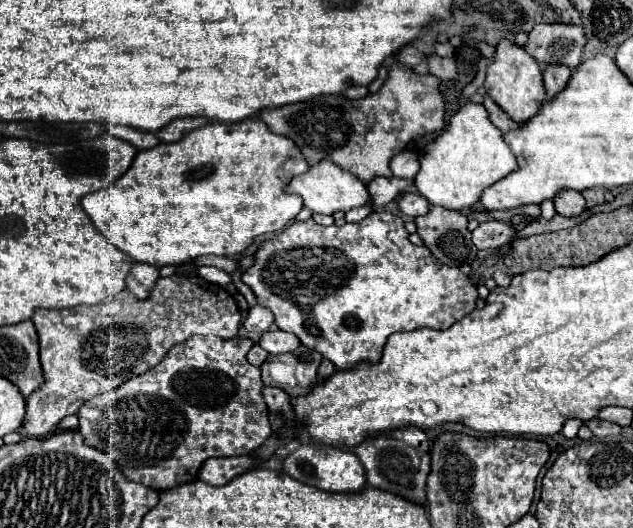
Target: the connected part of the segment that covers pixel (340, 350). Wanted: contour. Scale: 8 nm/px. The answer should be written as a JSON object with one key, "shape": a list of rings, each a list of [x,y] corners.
{"shape":[[[371,212],[365,220],[361,220],[359,224],[345,224],[345,226],[321,226],[315,220],[303,220],[303,222],[293,222],[287,230],[283,230],[279,236],[267,240],[261,244],[261,248],[255,252],[255,264],[251,268],[247,268],[241,274],[241,280],[255,292],[257,300],[261,306],[267,306],[273,316],[275,316],[275,324],[281,330],[293,332],[301,344],[309,346],[311,350],[317,350],[323,358],[329,358],[337,370],[349,370],[353,368],[357,362],[361,360],[369,360],[375,362],[381,356],[381,350],[387,342],[387,338],[393,332],[403,332],[403,330],[419,330],[419,328],[435,328],[435,330],[443,330],[447,326],[451,326],[453,322],[461,320],[463,316],[467,316],[469,312],[475,310],[475,300],[479,298],[477,294],[477,286],[473,286],[473,282],[469,280],[469,276],[465,276],[461,272],[461,268],[457,266],[447,266],[437,262],[437,258],[433,258],[433,254],[425,248],[425,246],[415,246],[409,240],[409,232],[405,230],[405,222],[391,214],[391,212]]]}

